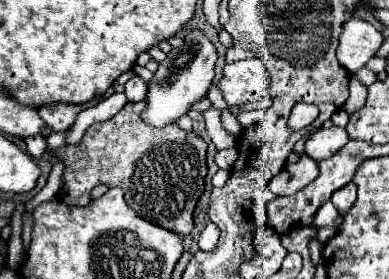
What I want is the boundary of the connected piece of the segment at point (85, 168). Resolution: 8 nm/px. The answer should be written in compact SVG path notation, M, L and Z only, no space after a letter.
M144 101L142 103L126 103L120 109L120 113L114 115L112 119L102 121L102 123L94 123L92 127L88 127L88 131L84 133L80 143L62 145L60 149L50 151L52 157L62 159L66 165L64 175L62 175L64 185L62 185L58 197L66 205L86 205L90 199L88 195L96 185L104 183L108 187L122 187L126 193L128 205L132 205L132 209L140 217L150 219L156 225L170 229L182 237L182 235L188 235L192 231L192 211L198 203L198 197L204 191L206 143L202 141L202 137L198 133L184 131L176 123L166 125L162 129L146 125L142 119L144 109L146 109Z

